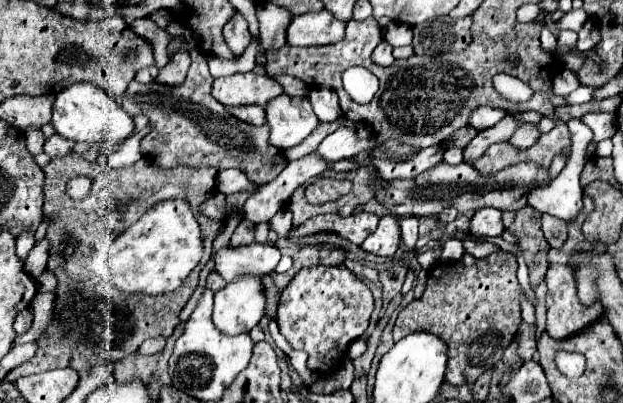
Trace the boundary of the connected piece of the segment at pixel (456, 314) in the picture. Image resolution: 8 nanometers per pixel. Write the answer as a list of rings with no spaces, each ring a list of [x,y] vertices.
[[[495,251],[485,259],[463,255],[453,263],[439,263],[429,271],[427,289],[419,301],[407,305],[393,327],[393,339],[399,341],[409,333],[427,331],[447,341],[445,383],[473,383],[483,371],[491,369],[513,341],[521,323],[515,255]]]

